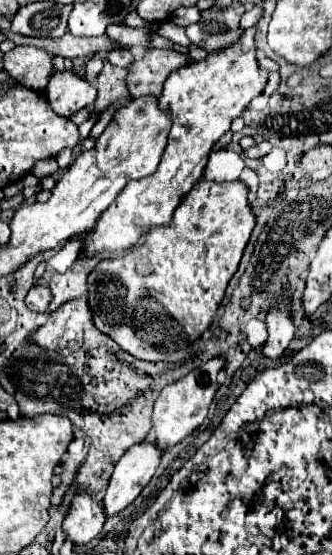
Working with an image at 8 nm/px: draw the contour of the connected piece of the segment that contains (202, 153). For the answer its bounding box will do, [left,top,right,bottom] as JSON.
[83,28,269,252]

